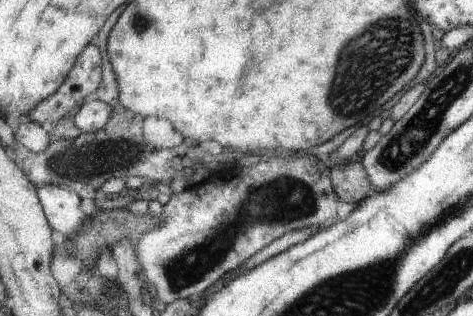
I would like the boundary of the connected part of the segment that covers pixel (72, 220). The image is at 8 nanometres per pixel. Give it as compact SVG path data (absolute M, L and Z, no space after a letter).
M42 184L38 186L38 194L50 226L67 239L76 238L89 218L80 208L82 196L74 189L58 184Z

